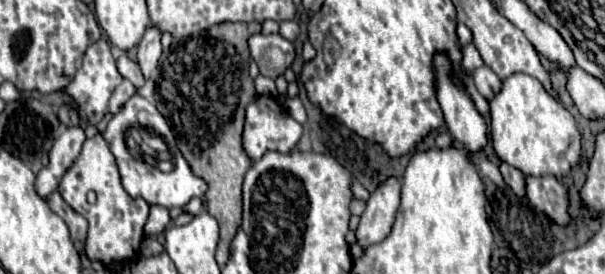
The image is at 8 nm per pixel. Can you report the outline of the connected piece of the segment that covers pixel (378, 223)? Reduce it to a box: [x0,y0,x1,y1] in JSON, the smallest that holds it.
[356,176,400,248]

